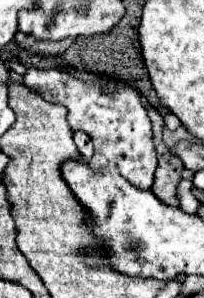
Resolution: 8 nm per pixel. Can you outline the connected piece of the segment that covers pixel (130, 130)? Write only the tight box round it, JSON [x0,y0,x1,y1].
[24,69,156,189]

